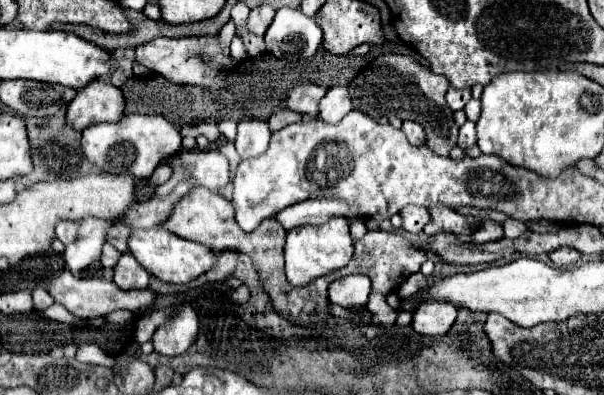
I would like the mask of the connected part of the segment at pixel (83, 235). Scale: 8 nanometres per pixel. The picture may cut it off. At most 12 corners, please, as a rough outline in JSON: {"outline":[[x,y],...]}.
{"outline":[[97,218],[79,222],[79,236],[63,252],[77,276],[99,260],[105,230]]}

